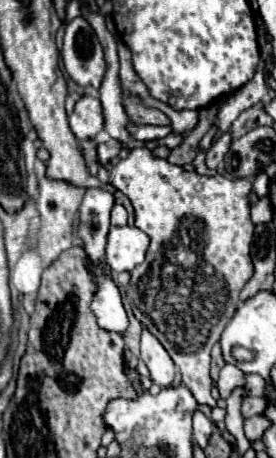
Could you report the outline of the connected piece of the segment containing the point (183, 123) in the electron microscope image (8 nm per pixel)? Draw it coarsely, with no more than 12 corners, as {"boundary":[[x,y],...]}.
{"boundary":[[156,105],[170,117],[174,133],[190,131],[198,123],[196,111],[174,111]]}

